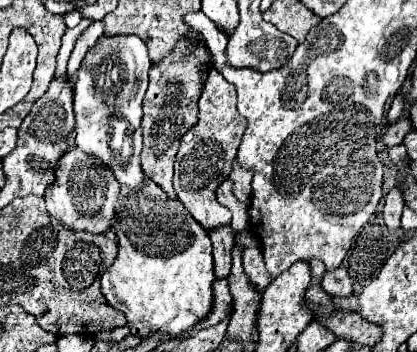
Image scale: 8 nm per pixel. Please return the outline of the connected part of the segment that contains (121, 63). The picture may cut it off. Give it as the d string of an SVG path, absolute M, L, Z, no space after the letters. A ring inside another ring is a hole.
M100 36L98 42L86 52L80 70L74 80L74 114L76 114L76 146L92 156L98 156L110 170L116 180L130 190L140 188L144 172L138 164L142 150L142 98L148 88L148 70L152 62L148 58L148 48L138 36ZM108 90L118 90L108 94ZM112 116L124 118L128 130L120 144L112 144Z

